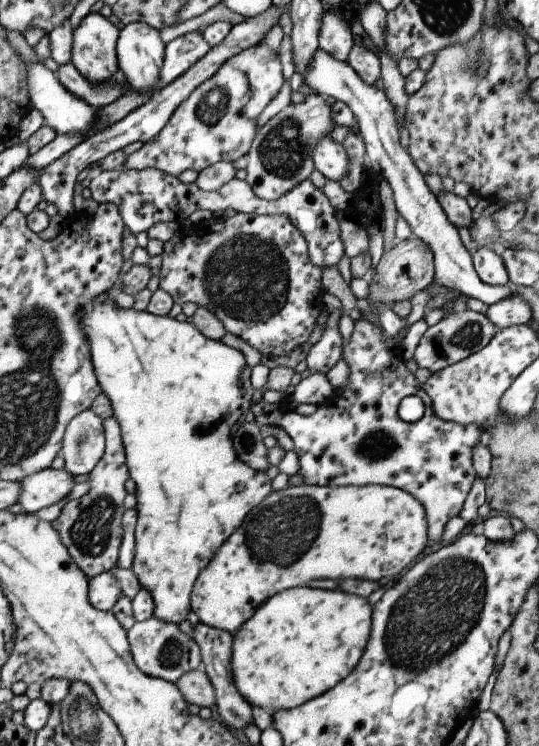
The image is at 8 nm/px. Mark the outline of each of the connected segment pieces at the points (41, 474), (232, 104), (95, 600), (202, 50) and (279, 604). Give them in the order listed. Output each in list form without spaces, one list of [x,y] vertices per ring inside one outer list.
[[[51,466],[27,475],[18,482],[20,495],[17,504],[27,513],[35,513],[55,503],[63,504],[63,499],[75,484],[73,477],[64,468],[57,470]]]
[[[265,44],[238,52],[175,107],[169,120],[152,139],[125,157],[122,168],[155,169],[177,177],[183,170],[198,173],[219,161],[232,163],[249,150],[255,136],[255,120],[279,92],[283,81],[278,53]]]
[[[103,571],[88,579],[87,598],[98,611],[109,611],[122,596],[121,589],[109,571]]]
[[[191,31],[170,40],[164,45],[164,57],[159,70],[159,78],[152,88],[158,91],[173,82],[190,66],[193,66],[209,49],[210,46],[198,31]]]
[[[291,588],[274,594],[232,633],[230,671],[237,692],[269,714],[323,694],[361,658],[369,614],[371,608],[363,598],[345,592]]]

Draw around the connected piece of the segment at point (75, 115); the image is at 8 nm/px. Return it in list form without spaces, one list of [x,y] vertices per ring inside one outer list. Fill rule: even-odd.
[[[37,59],[34,63],[26,64],[26,89],[31,103],[29,108],[36,108],[42,116],[43,125],[52,128],[56,134],[84,133],[95,122],[97,110],[85,104],[80,98],[73,96],[53,76],[53,74]]]

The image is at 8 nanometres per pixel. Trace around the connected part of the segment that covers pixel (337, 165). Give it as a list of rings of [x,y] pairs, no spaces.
[[[323,134],[312,150],[312,161],[314,168],[330,181],[337,181],[345,176],[348,169],[347,155],[345,149],[339,143],[330,140],[328,134]]]

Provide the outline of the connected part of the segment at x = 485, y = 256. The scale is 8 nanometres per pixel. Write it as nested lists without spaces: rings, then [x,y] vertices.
[[[477,248],[471,253],[471,263],[481,282],[496,287],[505,287],[505,284],[509,284],[502,258],[493,249]]]

